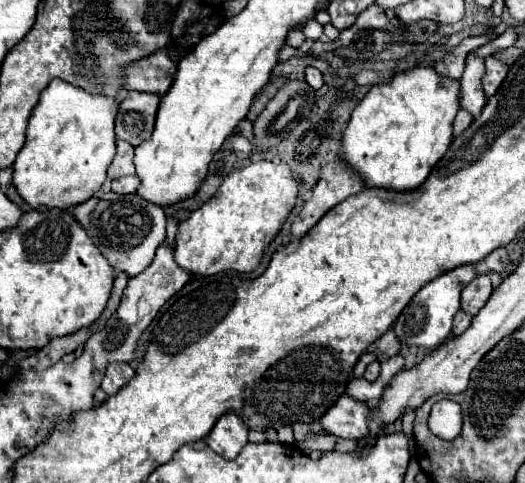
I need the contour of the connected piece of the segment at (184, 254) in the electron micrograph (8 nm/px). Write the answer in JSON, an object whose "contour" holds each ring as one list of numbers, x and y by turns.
{"contour":[[253,160,241,170,233,170,209,202,179,222,175,262,195,276,213,276,225,270,253,272,263,258,263,250,275,240,293,210,297,188,299,184,283,162]]}

